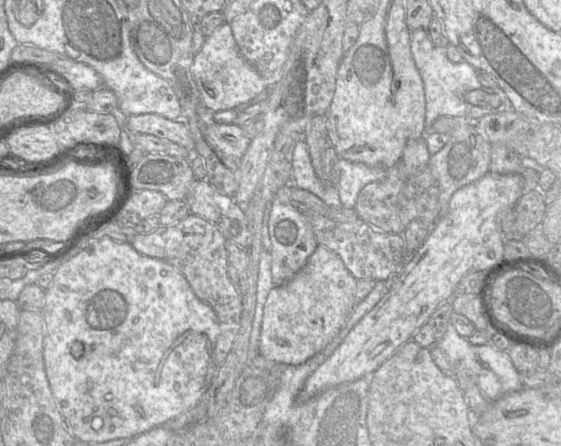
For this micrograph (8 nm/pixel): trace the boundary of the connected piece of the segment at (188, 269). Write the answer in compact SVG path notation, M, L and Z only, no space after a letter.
M189 214L183 220L160 226L150 234L137 234L130 243L140 254L171 264L187 279L195 295L216 313L220 335L215 348L217 369L226 360L238 336L242 314L242 299L228 275L226 238L207 220Z

